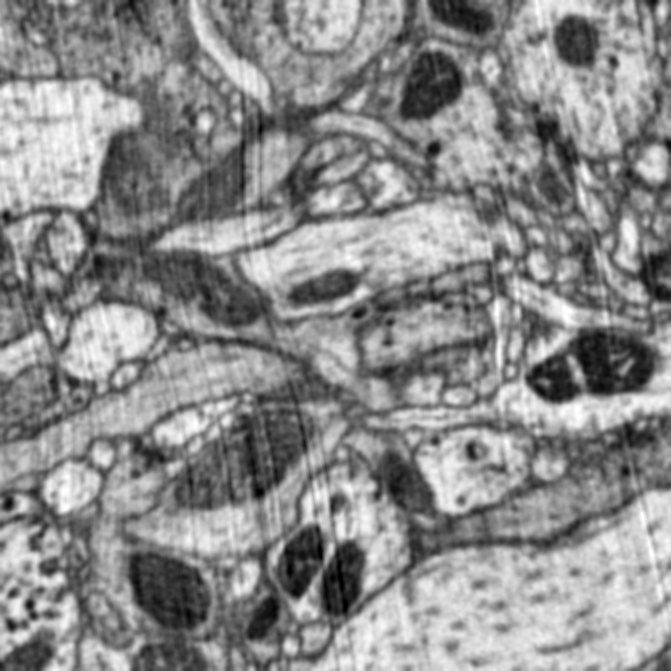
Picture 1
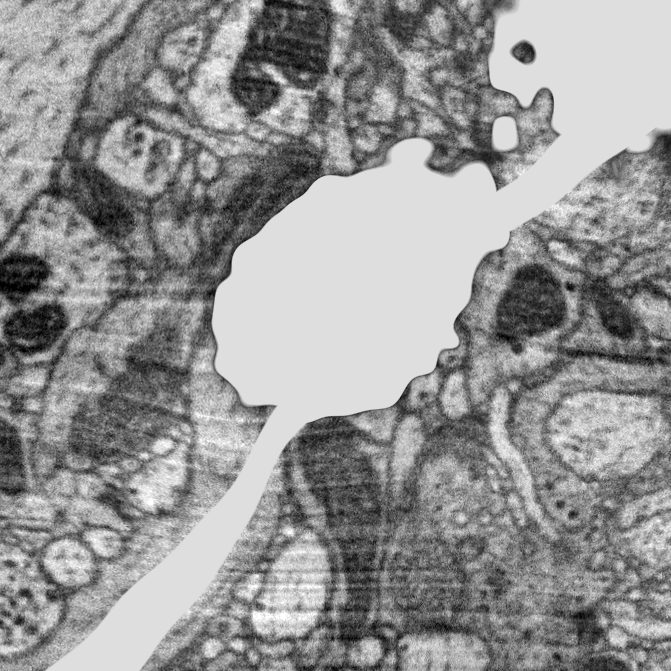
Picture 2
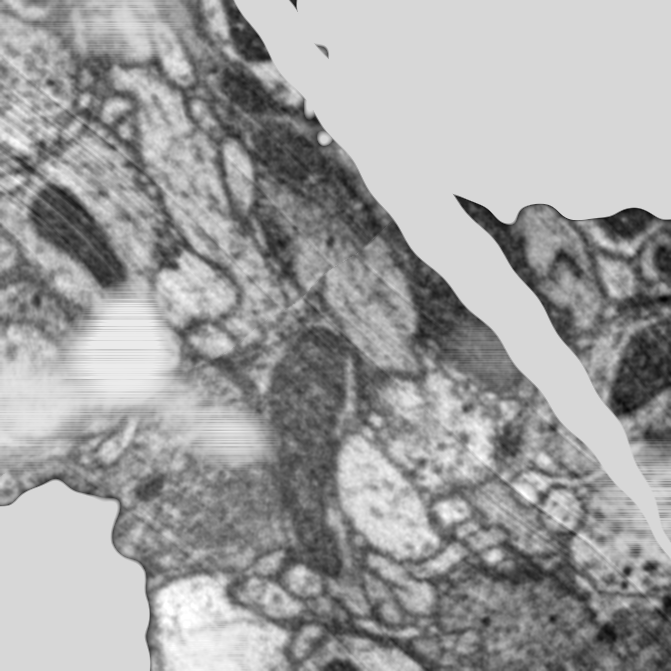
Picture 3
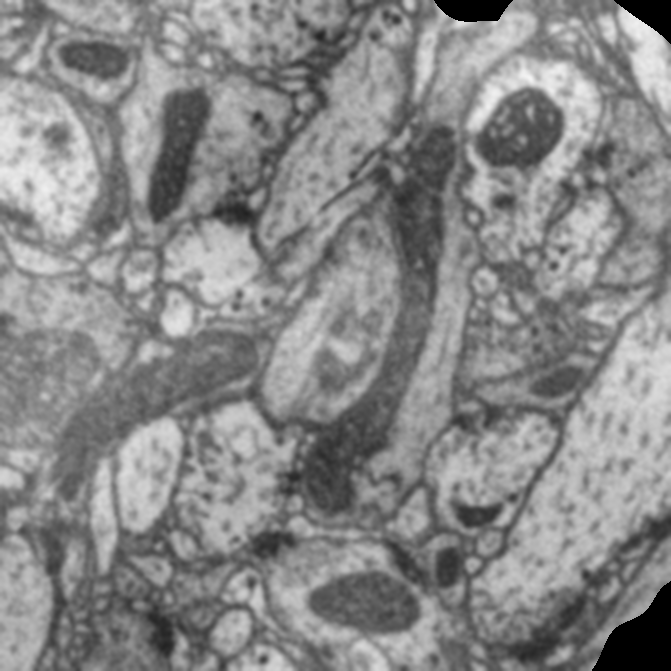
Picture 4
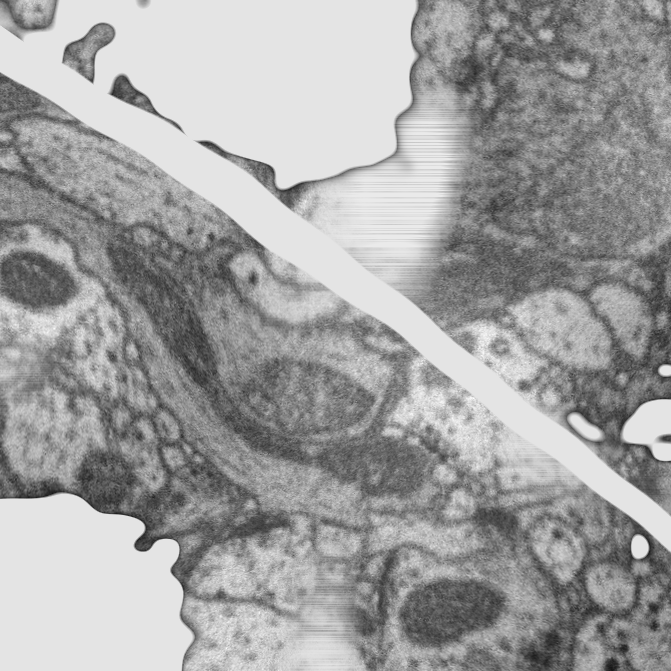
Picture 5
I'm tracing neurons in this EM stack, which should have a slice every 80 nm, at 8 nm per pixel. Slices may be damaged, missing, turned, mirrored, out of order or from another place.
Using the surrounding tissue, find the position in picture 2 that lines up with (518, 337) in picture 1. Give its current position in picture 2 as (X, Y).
(291, 136)

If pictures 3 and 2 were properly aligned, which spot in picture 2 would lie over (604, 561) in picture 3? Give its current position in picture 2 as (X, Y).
(29, 624)

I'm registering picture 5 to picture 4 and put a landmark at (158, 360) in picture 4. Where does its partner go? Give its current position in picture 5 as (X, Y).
(443, 262)

